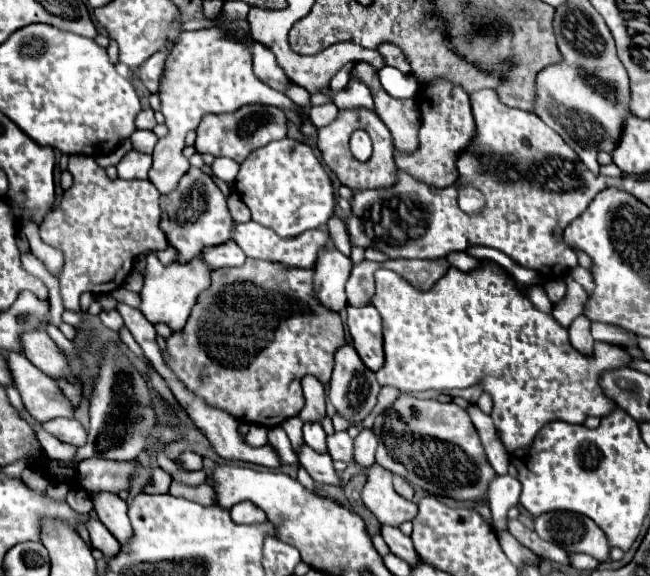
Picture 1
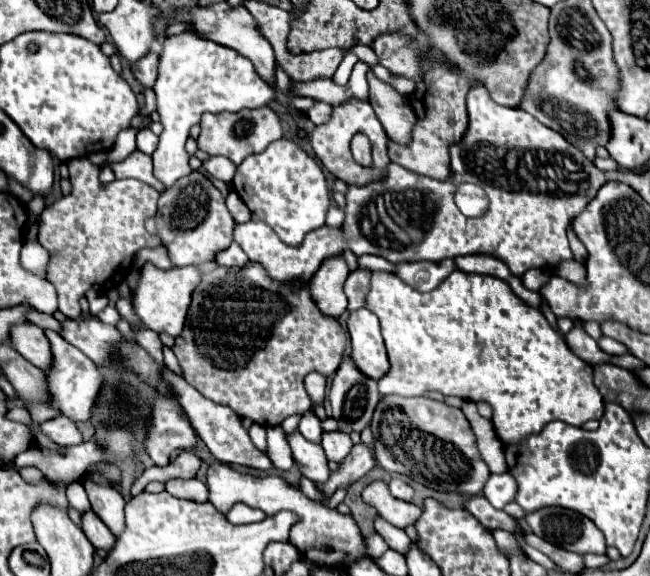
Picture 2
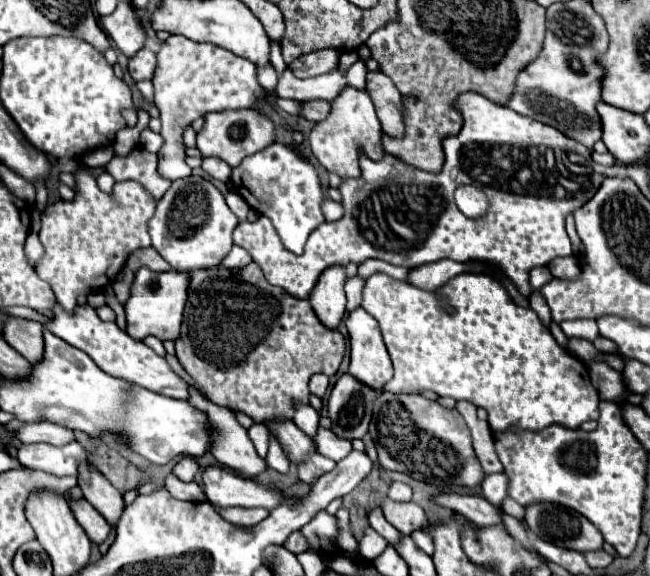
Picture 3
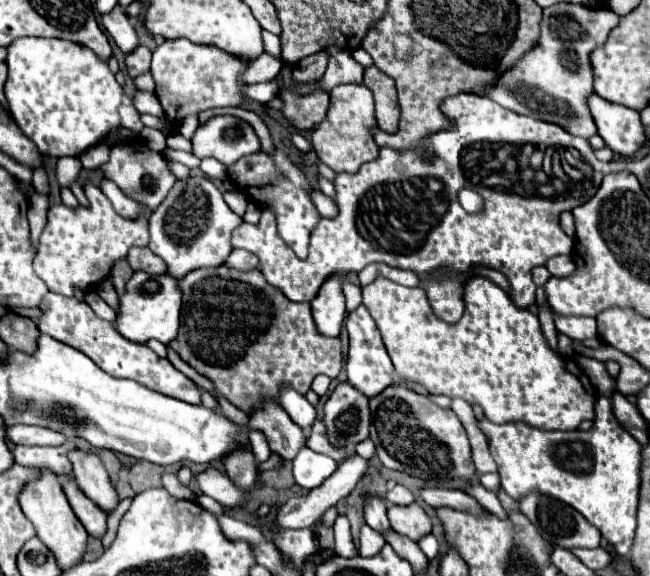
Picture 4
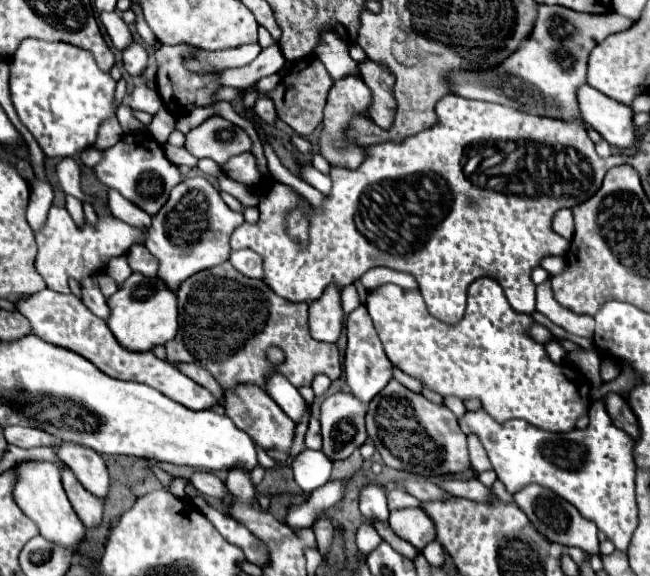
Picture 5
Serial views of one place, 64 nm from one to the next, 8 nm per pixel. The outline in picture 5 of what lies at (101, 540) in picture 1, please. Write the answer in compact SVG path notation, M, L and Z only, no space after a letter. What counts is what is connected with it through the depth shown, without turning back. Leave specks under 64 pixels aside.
M62 470L62 486L68 494L68 500L74 508L74 512L78 514L78 518L82 520L82 524L88 530L96 530L102 524L102 516L104 516L104 504L88 494L82 484L76 480L76 476L72 474L72 470Z

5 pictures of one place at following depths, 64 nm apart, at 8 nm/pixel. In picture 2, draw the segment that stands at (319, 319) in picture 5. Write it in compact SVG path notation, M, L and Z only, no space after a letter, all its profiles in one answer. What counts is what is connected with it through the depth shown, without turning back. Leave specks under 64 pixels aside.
M338 254L338 258L330 258L330 262L322 262L310 280L310 294L318 308L324 314L338 318L346 310L346 294L342 290L350 268L346 260Z

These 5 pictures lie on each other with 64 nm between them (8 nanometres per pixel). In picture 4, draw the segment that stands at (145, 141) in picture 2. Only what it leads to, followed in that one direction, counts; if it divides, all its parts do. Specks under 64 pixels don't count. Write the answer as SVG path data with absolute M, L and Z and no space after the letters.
M142 128L140 136L146 140L146 144L150 146L150 150L158 150L162 152L166 148L166 136L160 130L152 130L152 128Z

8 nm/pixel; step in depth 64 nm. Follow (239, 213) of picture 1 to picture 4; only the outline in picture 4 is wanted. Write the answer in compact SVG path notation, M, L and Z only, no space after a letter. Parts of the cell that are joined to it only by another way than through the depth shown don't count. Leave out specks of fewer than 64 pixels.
M230 190L230 192L224 194L224 200L226 200L226 204L232 208L232 212L236 212L238 216L244 216L246 206L248 206L248 198L246 198L242 192Z

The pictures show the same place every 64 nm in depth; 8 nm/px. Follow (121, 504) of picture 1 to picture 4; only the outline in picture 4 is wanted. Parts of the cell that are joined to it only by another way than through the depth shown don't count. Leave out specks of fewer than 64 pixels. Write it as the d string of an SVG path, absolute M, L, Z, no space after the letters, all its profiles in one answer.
M74 450L70 452L70 462L74 466L74 478L78 488L90 500L94 500L106 514L114 512L120 498L100 458L94 454L86 454L82 450Z

